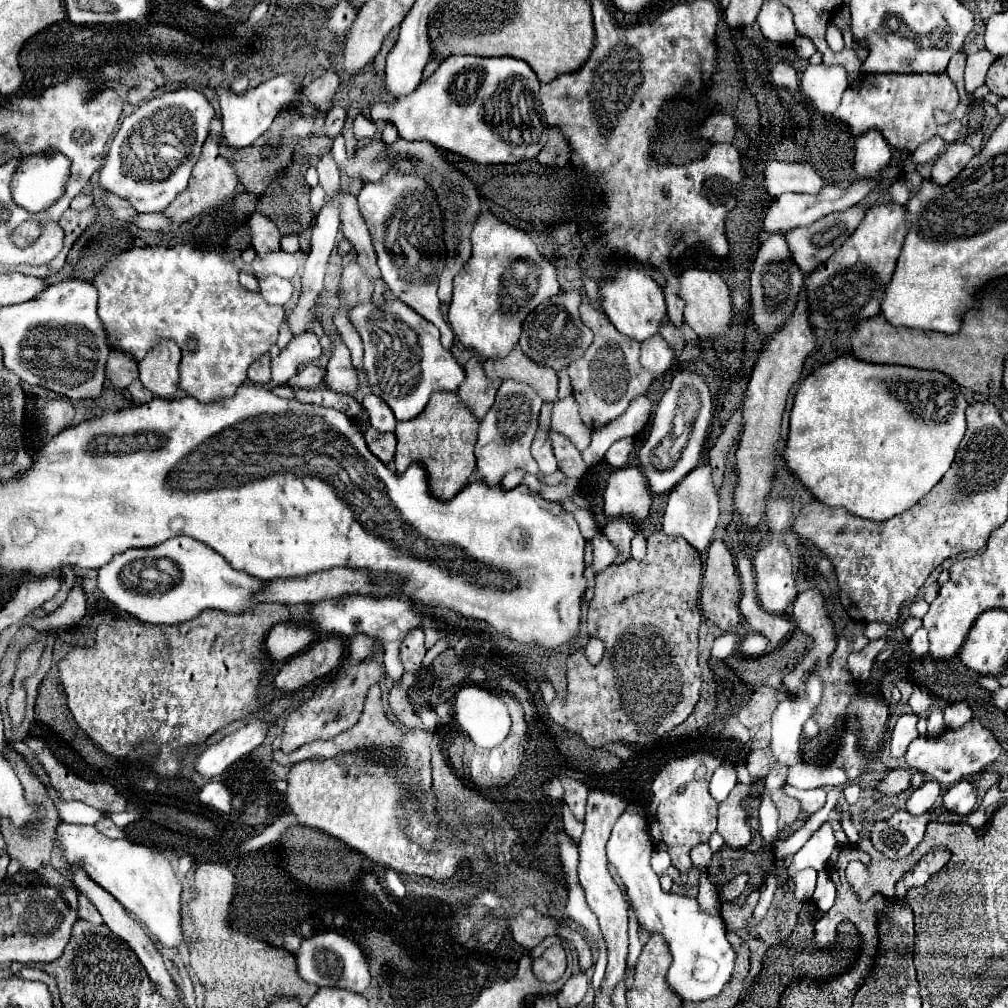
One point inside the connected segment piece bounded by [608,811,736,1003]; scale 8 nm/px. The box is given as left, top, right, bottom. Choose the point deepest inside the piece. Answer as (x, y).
(702, 960)

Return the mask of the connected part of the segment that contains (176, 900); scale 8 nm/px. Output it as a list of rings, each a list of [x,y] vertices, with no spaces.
[[[58,821],[56,839],[62,849],[62,857],[68,865],[78,865],[86,871],[86,875],[96,881],[102,889],[114,895],[122,907],[134,915],[146,929],[164,945],[178,947],[182,943],[180,929],[180,881],[168,859],[150,847],[130,843],[126,839],[114,841],[102,835],[92,825],[72,825],[66,821]]]

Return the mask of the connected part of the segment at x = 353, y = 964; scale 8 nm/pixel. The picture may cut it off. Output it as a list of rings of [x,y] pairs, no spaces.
[[[318,933],[302,939],[300,951],[296,951],[294,957],[300,979],[314,983],[318,987],[342,987],[354,993],[362,993],[372,979],[368,969],[368,959],[364,957],[362,949],[352,939],[338,933]]]

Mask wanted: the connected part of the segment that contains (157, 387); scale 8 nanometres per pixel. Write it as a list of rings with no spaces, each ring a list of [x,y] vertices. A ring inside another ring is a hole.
[[[162,341],[138,363],[140,381],[156,397],[172,399],[180,379],[180,347],[174,341]]]

